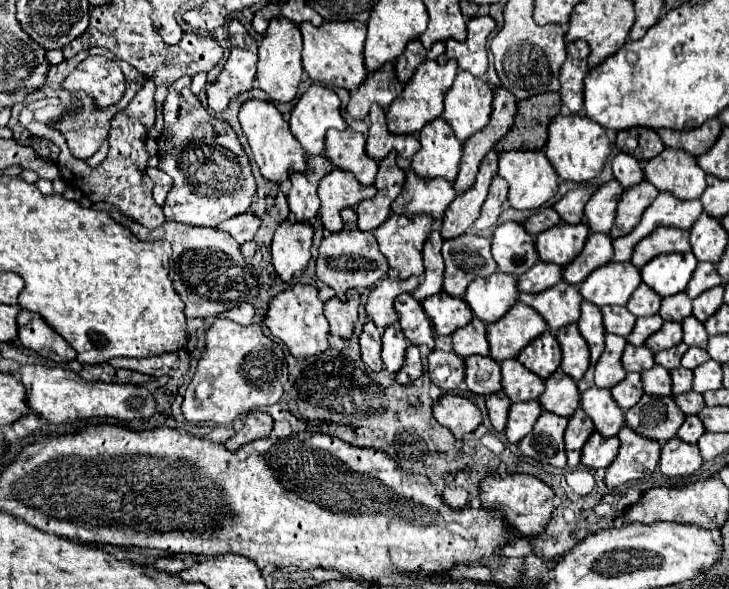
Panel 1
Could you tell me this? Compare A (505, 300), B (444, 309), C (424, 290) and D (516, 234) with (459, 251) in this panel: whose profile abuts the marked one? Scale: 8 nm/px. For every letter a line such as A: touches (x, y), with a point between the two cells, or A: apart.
A: touches (477, 278)
B: touches (451, 295)
C: touches (443, 265)
D: touches (491, 253)

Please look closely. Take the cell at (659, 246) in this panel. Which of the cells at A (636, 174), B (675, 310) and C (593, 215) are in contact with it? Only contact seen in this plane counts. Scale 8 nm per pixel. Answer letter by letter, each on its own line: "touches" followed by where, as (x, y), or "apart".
A: apart
B: apart
C: apart

